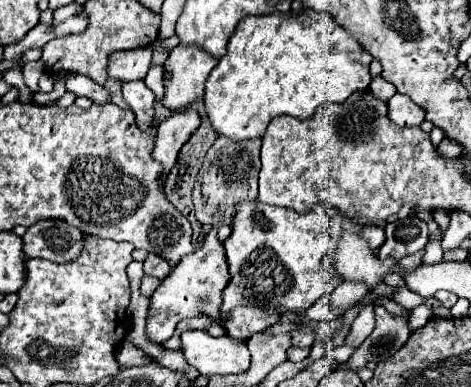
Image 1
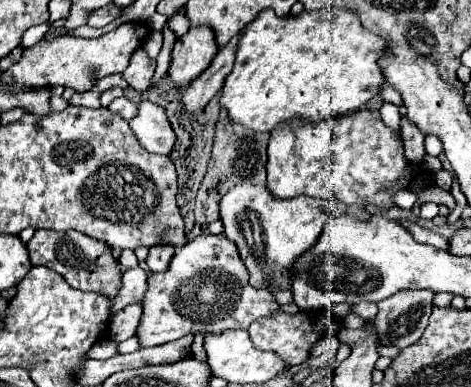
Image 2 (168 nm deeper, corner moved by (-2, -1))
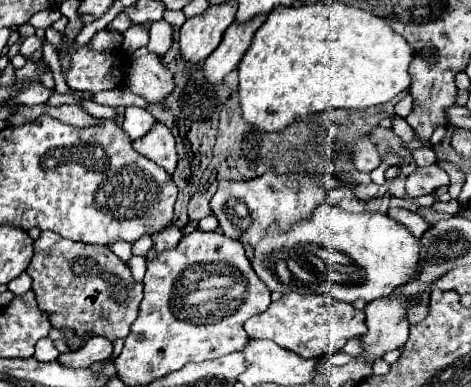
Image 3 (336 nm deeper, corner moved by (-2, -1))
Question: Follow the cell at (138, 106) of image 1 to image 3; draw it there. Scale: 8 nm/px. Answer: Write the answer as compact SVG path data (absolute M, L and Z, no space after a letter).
M155 122L143 138L137 138L133 142L133 148L139 154L143 154L143 156L151 158L153 162L157 162L159 166L163 166L169 174L173 174L175 164L177 164L175 136L171 134L171 130L165 124Z

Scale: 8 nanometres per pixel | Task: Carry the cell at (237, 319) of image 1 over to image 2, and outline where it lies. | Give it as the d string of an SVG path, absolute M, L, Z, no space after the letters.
M201 234L177 248L169 268L151 274L147 286L143 316L135 332L143 348L161 346L187 334L195 334L195 320L191 320L189 314L197 314L197 334L205 336L237 328L247 330L253 320L271 316L279 310L279 304L269 290L255 290L249 286L249 274L239 258L237 246L223 234Z

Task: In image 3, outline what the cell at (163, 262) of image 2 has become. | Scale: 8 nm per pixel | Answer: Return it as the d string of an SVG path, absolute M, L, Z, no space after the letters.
M169 226L169 228L165 228L161 234L153 234L155 238L153 238L153 250L157 252L157 254L161 254L161 252L165 252L165 250L171 250L171 248L175 248L177 244L179 244L179 240L181 240L181 230L177 228L177 226Z

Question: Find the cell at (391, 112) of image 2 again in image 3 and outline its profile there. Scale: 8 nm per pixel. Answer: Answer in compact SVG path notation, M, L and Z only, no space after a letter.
M419 148L419 150L411 150L411 158L415 160L417 166L427 166L435 162L435 152L432 148Z

